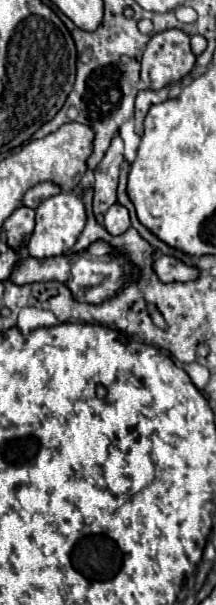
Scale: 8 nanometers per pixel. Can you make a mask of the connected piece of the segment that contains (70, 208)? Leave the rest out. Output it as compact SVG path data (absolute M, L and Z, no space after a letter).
M64 193L44 199L36 209L36 227L26 243L28 255L36 259L46 259L46 257L58 257L68 253L76 243L80 231L84 229L84 223L86 223L86 213L84 213L82 199Z

